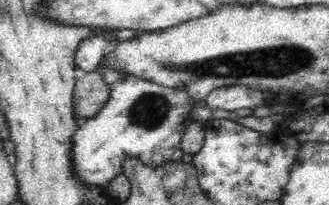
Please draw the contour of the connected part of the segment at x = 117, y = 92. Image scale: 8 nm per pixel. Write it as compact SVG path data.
M100 66L104 81L109 86L108 102L92 118L80 123L71 135L71 155L73 175L79 183L87 187L106 187L108 183L123 175L124 163L127 160L140 160L144 166L158 168L172 161L172 153L178 149L182 136L192 118L188 111L194 101L183 88L164 87L152 80L140 79L138 76L113 71L112 68Z

